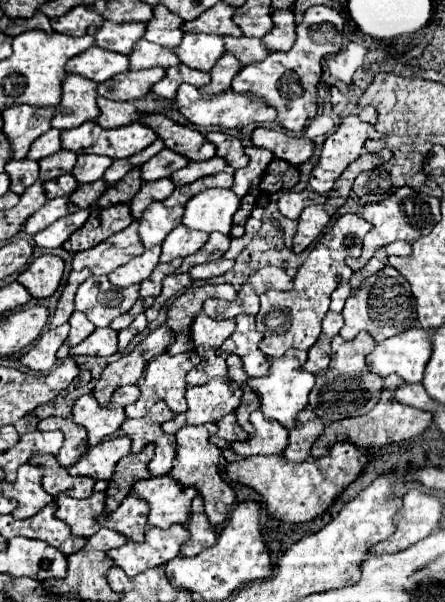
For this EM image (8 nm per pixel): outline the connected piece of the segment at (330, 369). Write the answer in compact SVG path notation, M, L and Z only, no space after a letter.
M366 331L352 341L344 341L340 335L332 339L332 361L324 371L316 373L316 385L310 391L310 407L324 423L366 415L380 401L382 377L374 375L366 365L366 355L372 353L374 347L376 341Z

